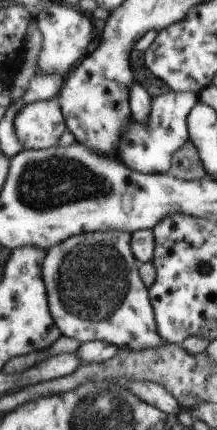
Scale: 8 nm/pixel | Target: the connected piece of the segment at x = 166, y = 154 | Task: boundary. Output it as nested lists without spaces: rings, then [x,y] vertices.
[[[170,91],[151,99],[151,114],[147,124],[139,124],[131,120],[127,130],[119,140],[118,159],[134,171],[153,175],[165,174],[172,166],[173,156],[177,150],[187,143],[187,116],[199,102],[199,94],[194,92]]]

